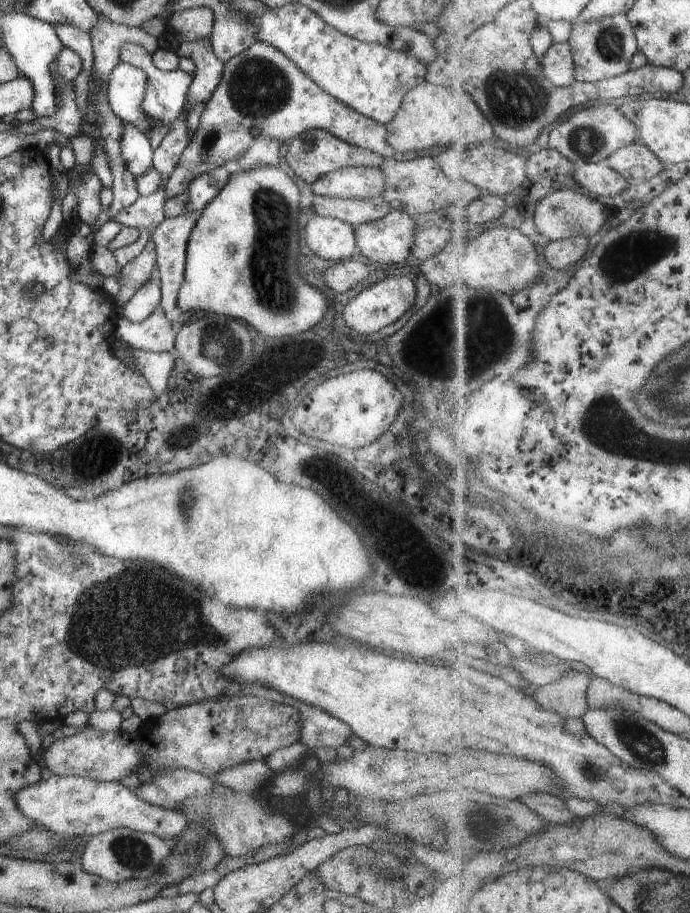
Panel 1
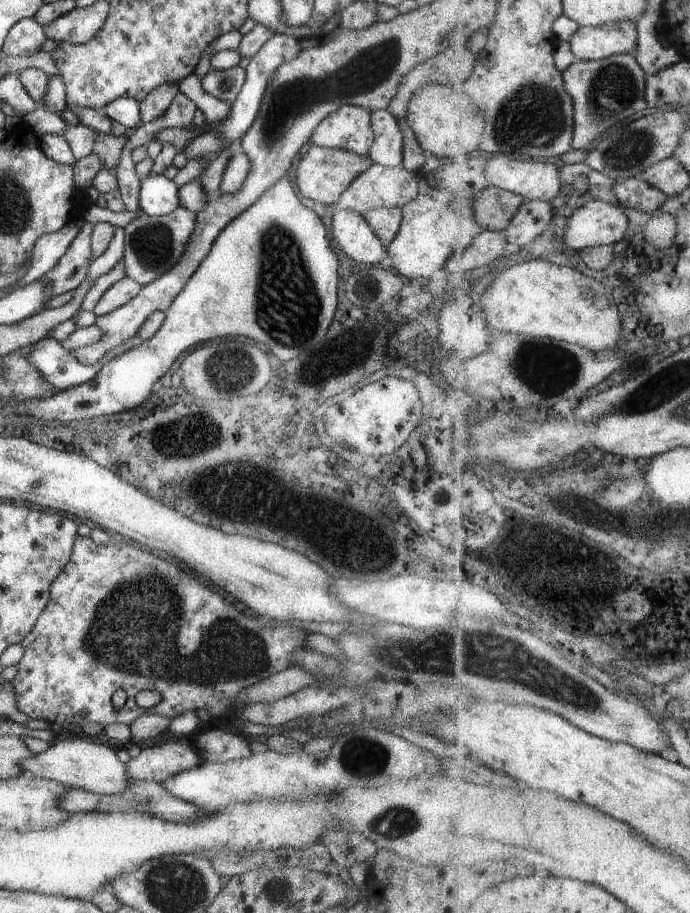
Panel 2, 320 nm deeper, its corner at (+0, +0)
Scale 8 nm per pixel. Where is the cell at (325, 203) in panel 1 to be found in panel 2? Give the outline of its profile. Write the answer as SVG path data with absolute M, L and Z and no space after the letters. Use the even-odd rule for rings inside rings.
M379 207L361 214L382 246L386 247L399 230L402 219L400 207Z

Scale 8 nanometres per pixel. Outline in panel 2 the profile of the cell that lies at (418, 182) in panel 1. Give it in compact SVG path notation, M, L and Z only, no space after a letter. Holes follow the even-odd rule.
M489 186L471 200L476 219L484 229L505 231L527 199L507 189Z

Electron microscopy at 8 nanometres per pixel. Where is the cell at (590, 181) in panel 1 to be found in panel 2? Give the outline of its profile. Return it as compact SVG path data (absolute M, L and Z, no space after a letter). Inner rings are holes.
M645 178L627 179L615 182L614 191L620 204L627 209L655 213L663 208L670 196Z

